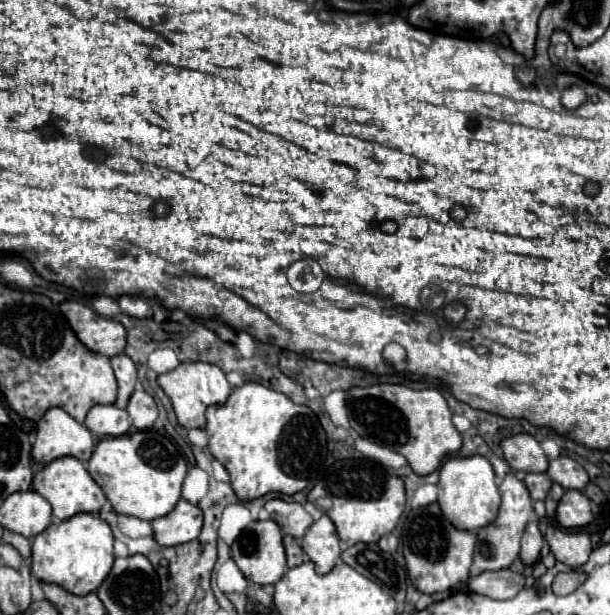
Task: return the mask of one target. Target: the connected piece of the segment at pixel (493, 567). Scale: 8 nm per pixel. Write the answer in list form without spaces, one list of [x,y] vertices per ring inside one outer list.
[[[510,471],[504,481],[500,483],[500,495],[502,495],[502,505],[498,511],[498,517],[494,523],[482,527],[478,531],[478,545],[474,551],[474,563],[471,566],[471,575],[476,576],[482,571],[498,571],[504,567],[510,567],[510,563],[518,557],[520,553],[520,539],[522,533],[528,525],[530,519],[534,519],[534,509],[532,509],[532,499],[526,489],[526,485],[516,477],[514,471]]]

